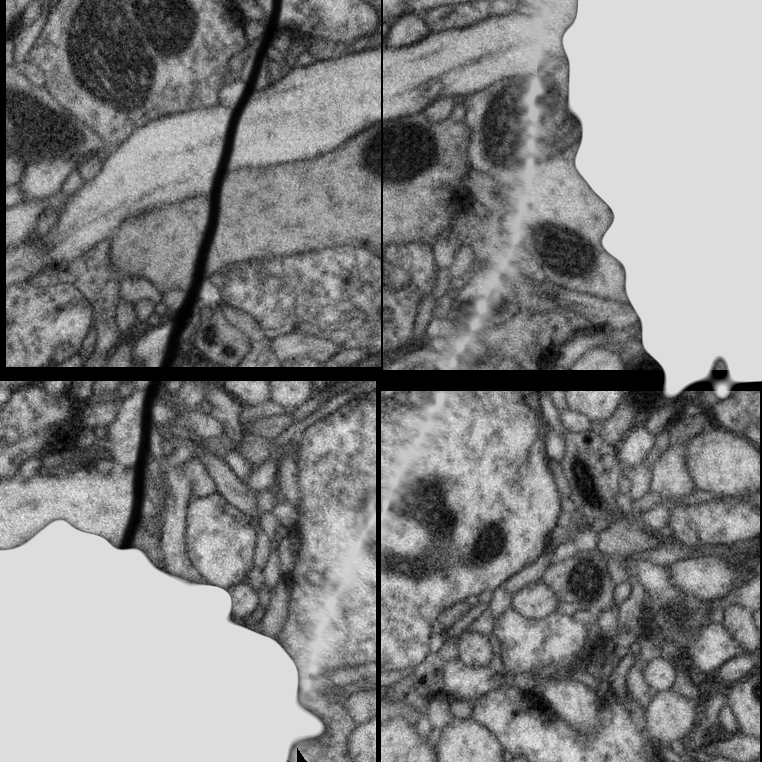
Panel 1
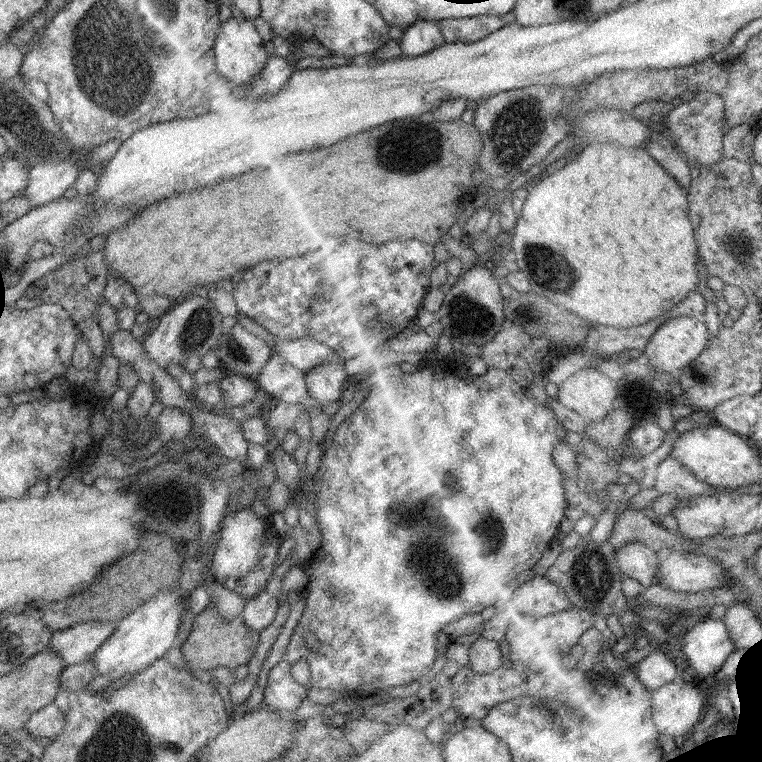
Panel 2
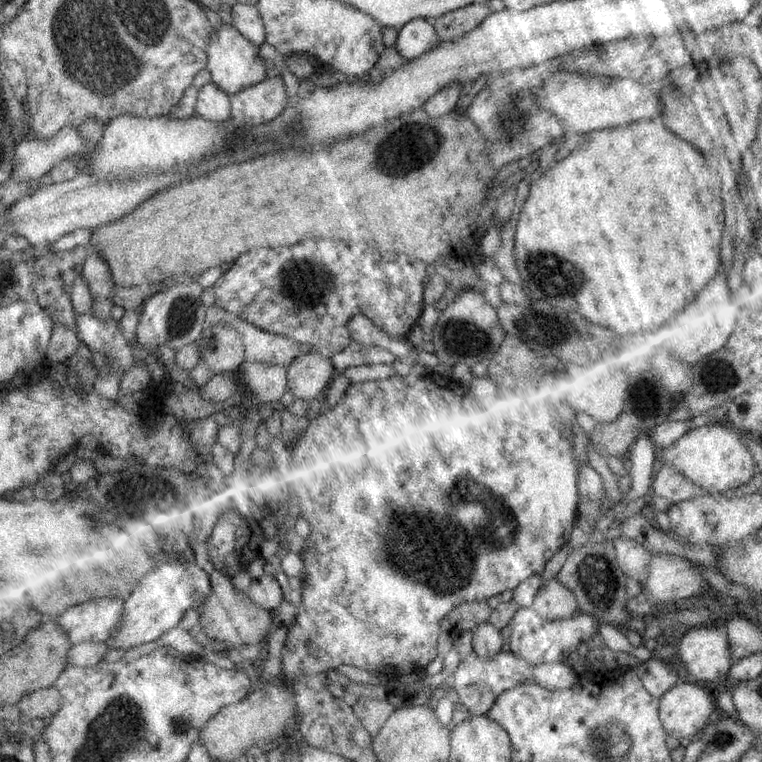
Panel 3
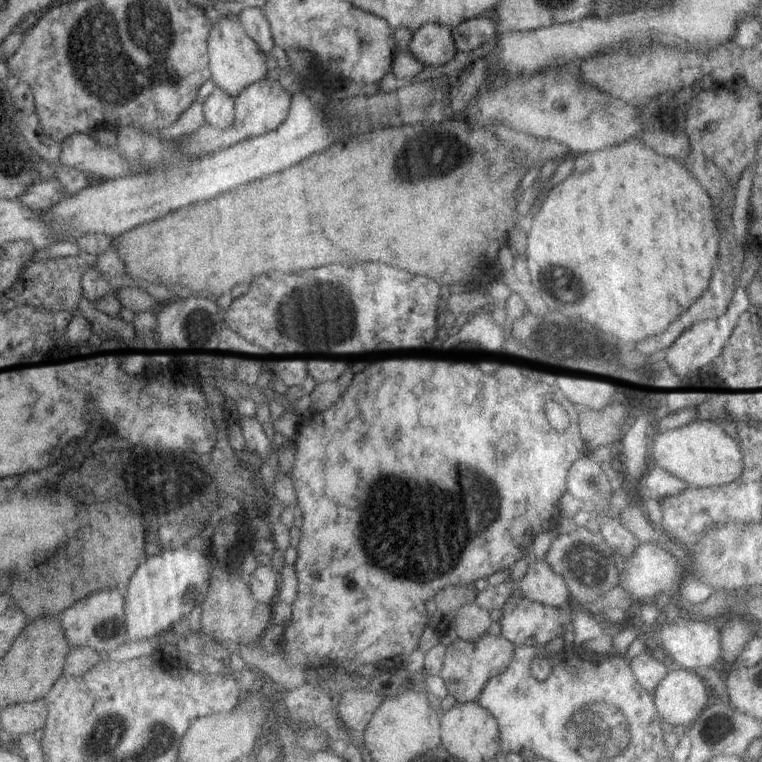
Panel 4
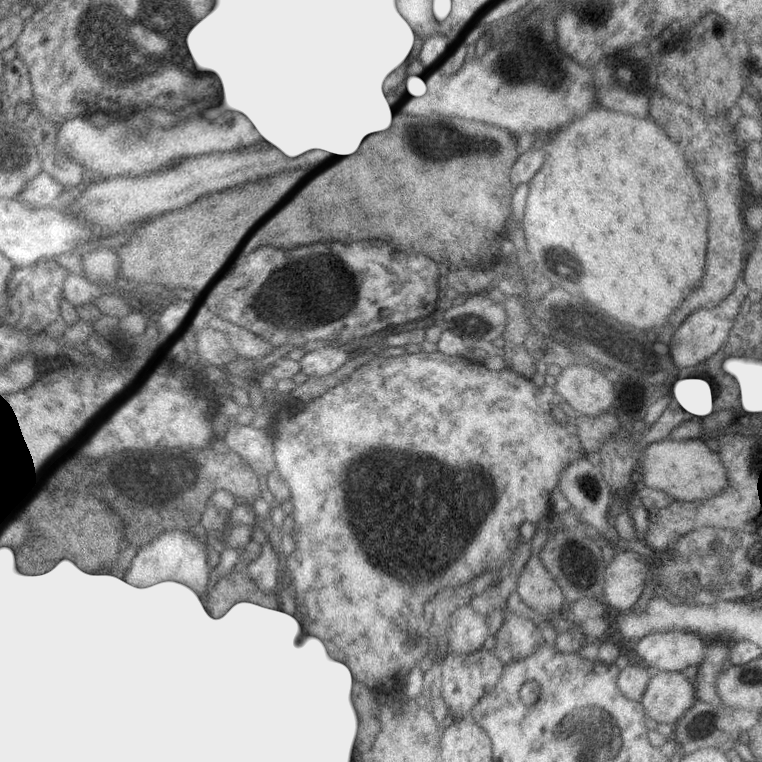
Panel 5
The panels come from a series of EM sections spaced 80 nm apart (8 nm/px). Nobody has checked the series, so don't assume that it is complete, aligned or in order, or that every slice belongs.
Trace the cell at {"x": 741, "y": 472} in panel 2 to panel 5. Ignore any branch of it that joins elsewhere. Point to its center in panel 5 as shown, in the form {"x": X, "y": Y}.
{"x": 686, "y": 471}

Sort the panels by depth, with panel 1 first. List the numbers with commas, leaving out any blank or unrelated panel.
1, 2, 3, 4, 5

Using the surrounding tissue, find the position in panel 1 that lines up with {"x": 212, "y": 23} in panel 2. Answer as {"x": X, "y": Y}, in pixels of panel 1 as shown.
{"x": 233, "y": 31}

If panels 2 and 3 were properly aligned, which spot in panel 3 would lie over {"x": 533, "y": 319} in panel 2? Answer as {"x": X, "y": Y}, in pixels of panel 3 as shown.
{"x": 538, "y": 332}

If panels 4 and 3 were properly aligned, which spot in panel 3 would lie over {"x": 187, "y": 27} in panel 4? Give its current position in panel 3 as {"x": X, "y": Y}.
{"x": 179, "y": 19}

